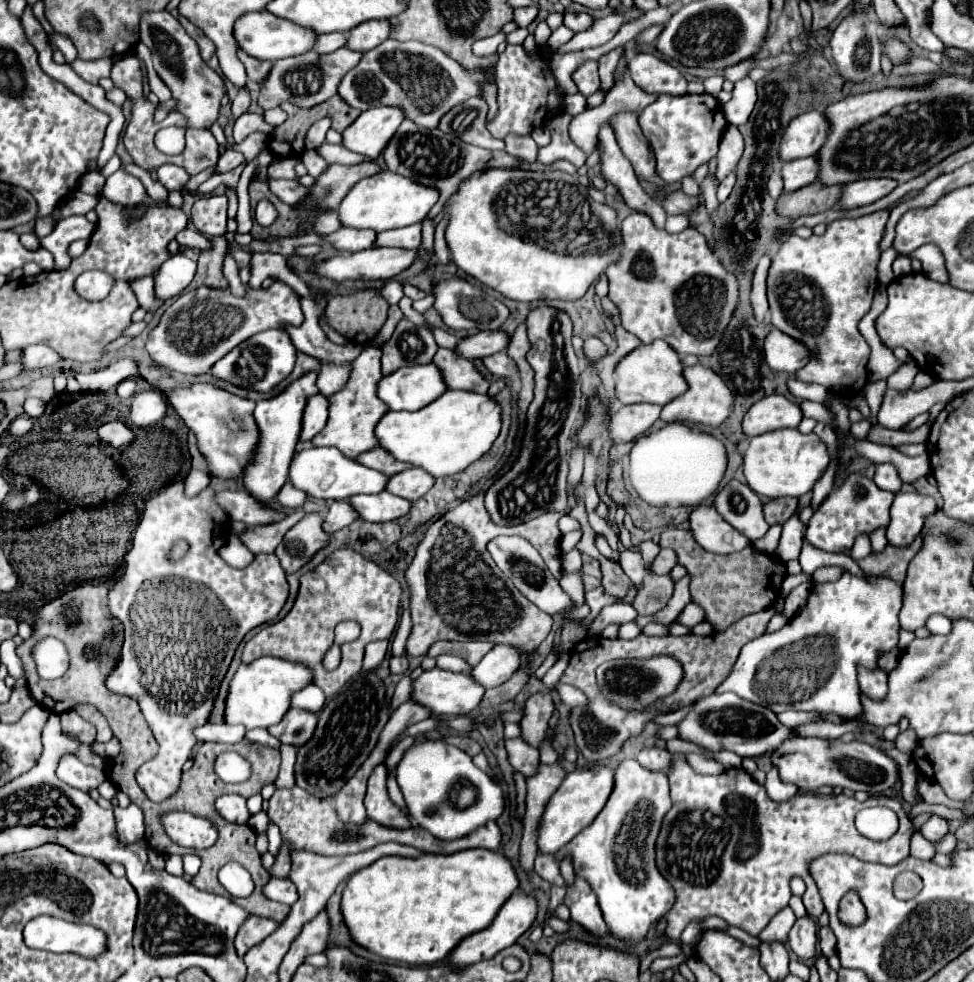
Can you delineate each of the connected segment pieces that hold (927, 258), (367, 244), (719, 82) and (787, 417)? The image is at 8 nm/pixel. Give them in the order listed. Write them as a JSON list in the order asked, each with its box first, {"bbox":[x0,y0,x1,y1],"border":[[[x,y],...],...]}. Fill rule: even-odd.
[{"bbox":[912,245,950,283],"border":[[[922,245],[920,249],[916,249],[912,255],[912,259],[918,259],[924,267],[924,273],[938,281],[938,283],[948,283],[950,277],[946,273],[946,267],[944,267],[944,257],[940,253],[940,249],[936,245]]]},{"bbox":[326,227,378,253],"border":[[[342,227],[340,231],[328,235],[326,241],[334,249],[348,249],[350,253],[354,253],[354,251],[362,251],[362,249],[374,247],[374,237],[376,235],[378,233],[374,233],[372,229],[350,229],[350,227]]]},{"bbox":[703,75,724,97],"border":[[[718,75],[706,78],[703,81],[705,92],[716,97],[717,94],[722,90],[723,82],[724,79]]]},{"bbox":[742,395,802,437],"border":[[[770,395],[760,399],[748,409],[742,427],[748,437],[754,437],[776,429],[798,427],[800,421],[802,421],[802,411],[796,403],[788,401],[782,395]]]}]

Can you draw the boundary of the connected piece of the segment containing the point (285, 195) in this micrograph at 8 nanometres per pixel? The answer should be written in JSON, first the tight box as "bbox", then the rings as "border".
{"bbox":[270,179,310,207],"border":[[[270,179],[270,191],[274,195],[278,195],[284,203],[288,203],[290,207],[298,207],[302,205],[302,201],[306,199],[306,193],[310,191],[308,187],[304,187],[300,181],[284,181],[284,179]]]}

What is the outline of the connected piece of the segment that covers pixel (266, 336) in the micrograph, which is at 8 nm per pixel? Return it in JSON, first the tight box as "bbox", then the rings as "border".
{"bbox":[212,329,296,391],"border":[[[268,329],[262,333],[256,333],[238,349],[232,349],[222,361],[218,361],[212,369],[212,375],[224,381],[230,381],[234,385],[240,385],[244,389],[256,389],[256,391],[270,391],[274,389],[282,379],[290,375],[296,361],[296,347],[292,345],[290,337],[280,329]]]}

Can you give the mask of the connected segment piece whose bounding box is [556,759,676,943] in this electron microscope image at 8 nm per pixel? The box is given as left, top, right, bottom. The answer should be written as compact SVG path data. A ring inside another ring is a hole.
M626 759L616 769L616 785L614 791L602 809L602 813L592 821L590 827L586 827L566 849L560 849L556 853L556 859L562 861L564 857L572 859L574 871L584 877L592 891L598 897L598 905L602 909L604 921L610 929L610 933L626 943L640 943L648 935L650 927L662 919L674 905L674 889L664 879L664 875L656 867L656 839L662 827L664 815L670 811L670 789L668 789L668 777L664 773L652 773L638 765L636 759Z

